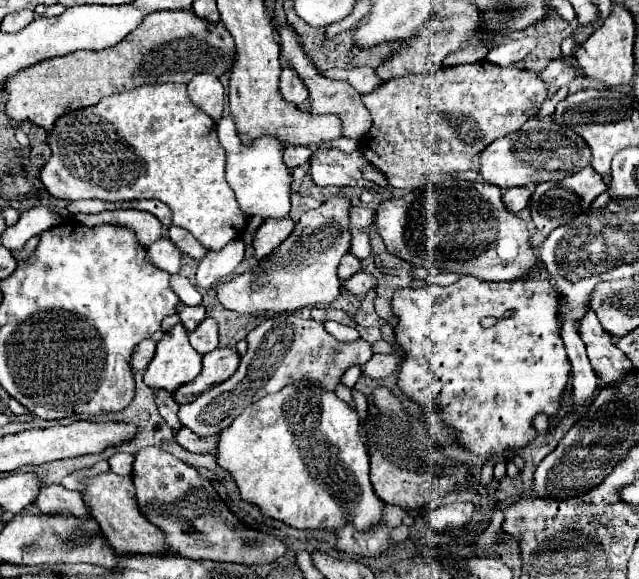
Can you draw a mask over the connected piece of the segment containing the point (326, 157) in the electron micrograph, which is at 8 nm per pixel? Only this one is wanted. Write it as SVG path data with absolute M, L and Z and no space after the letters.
M314 150L310 158L310 176L318 186L348 186L362 188L362 166L366 166L360 150L350 154L338 150Z

